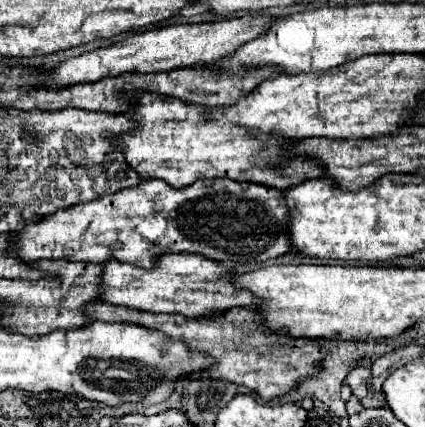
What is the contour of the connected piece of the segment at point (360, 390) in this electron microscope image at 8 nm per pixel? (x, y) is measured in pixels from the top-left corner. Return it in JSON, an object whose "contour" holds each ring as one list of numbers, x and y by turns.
{"contour":[[369,367,351,369,351,373,345,377,345,381,353,389,353,395,363,399,361,401,363,407,383,407,383,405,387,405,385,399,383,399,383,393,375,393,375,401,373,401,373,393,369,389,369,381,371,381,371,369]]}

